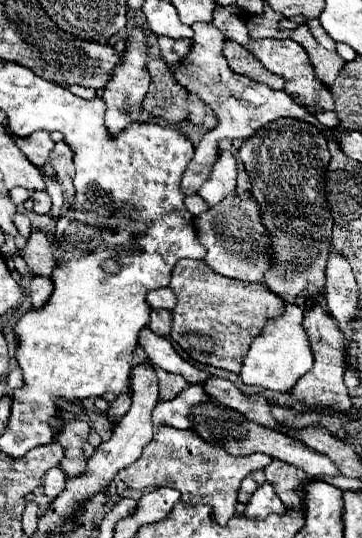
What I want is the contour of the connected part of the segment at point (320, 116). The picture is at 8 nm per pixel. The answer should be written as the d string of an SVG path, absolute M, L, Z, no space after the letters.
M317 111L317 113L313 113L315 117L317 117L317 121L323 125L323 127L335 127L335 125L339 125L339 119L337 119L337 115L333 113L333 111Z

